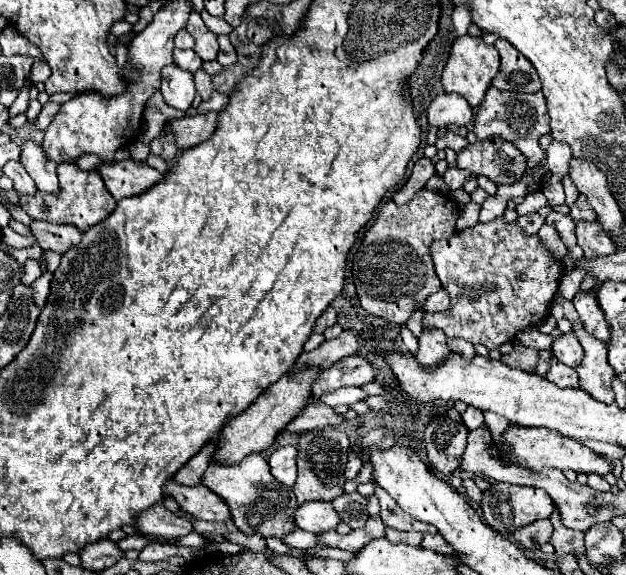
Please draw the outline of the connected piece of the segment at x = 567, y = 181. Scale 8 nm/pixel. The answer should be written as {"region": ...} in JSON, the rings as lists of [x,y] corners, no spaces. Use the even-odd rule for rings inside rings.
{"region":[[[563,176],[561,184],[563,184],[563,190],[565,190],[565,196],[567,196],[567,206],[571,206],[571,204],[575,202],[575,198],[579,196],[579,190],[575,188],[575,184],[571,182],[571,178],[569,178],[569,176]]]}

